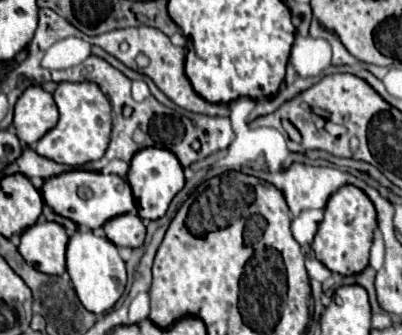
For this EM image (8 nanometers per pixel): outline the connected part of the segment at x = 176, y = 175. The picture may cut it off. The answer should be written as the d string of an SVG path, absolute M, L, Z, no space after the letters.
M144 148L134 154L128 170L128 184L132 186L132 194L136 200L138 216L142 220L158 220L166 214L172 198L184 188L184 168L178 158L164 148Z

